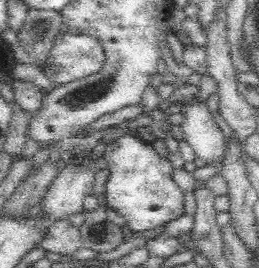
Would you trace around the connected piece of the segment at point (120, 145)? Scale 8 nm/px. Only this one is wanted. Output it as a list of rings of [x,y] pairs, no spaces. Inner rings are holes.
[[[117,133],[113,142],[107,145],[104,157],[111,172],[104,193],[106,200],[102,205],[124,217],[132,232],[142,235],[185,215],[183,191],[174,182],[175,169],[168,159],[156,154],[152,143],[139,140],[137,136]]]

